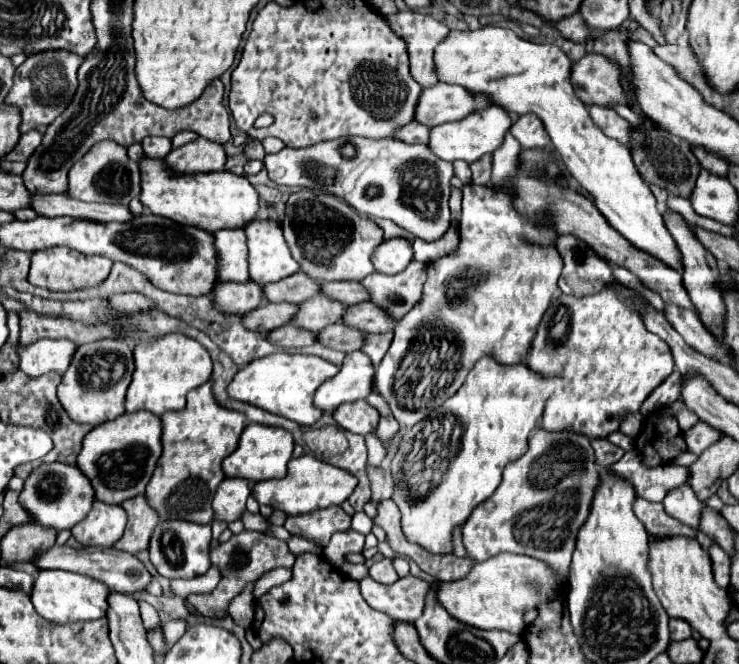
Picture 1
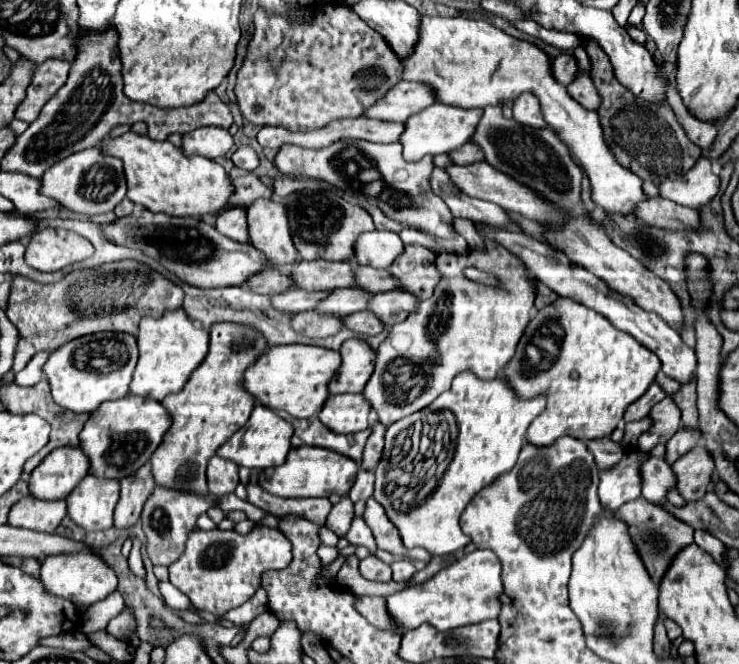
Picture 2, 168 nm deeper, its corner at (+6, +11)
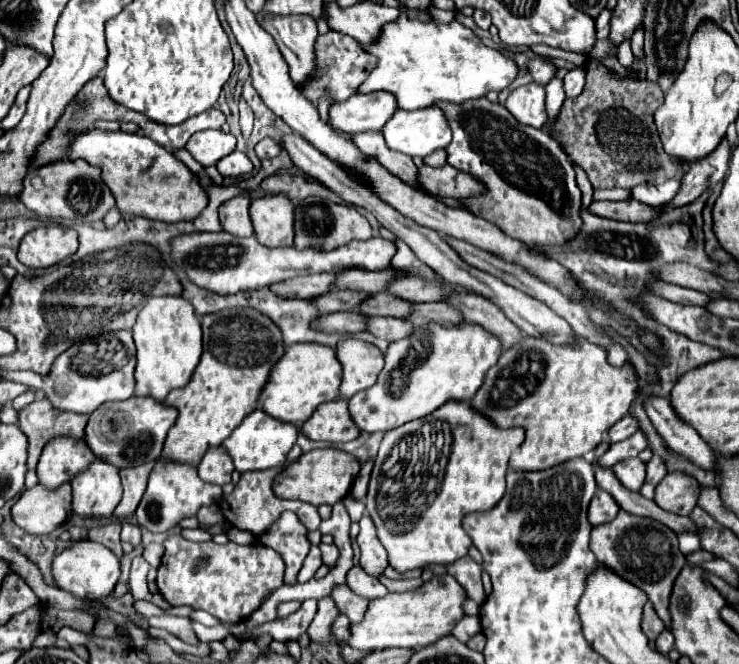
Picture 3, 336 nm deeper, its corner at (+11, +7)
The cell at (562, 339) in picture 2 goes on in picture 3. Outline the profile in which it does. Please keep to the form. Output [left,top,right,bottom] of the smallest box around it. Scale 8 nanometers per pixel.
[470,335,638,471]

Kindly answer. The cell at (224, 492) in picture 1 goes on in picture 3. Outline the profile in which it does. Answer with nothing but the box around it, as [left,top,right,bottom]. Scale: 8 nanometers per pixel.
[198,445,234,485]

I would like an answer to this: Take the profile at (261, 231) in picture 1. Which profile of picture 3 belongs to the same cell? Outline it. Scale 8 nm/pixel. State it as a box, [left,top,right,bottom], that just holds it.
[250,195,294,247]

